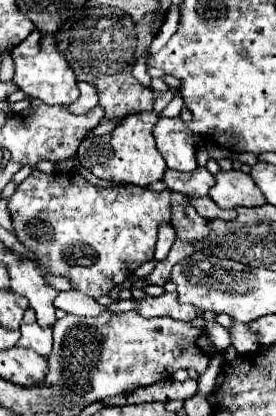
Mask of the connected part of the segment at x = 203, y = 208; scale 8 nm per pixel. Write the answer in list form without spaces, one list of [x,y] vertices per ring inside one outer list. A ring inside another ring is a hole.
[[[203,196],[203,198],[189,198],[189,202],[195,206],[197,214],[201,214],[205,220],[213,220],[213,218],[235,220],[235,216],[237,216],[235,210],[223,210],[223,208],[219,208],[209,196]]]

